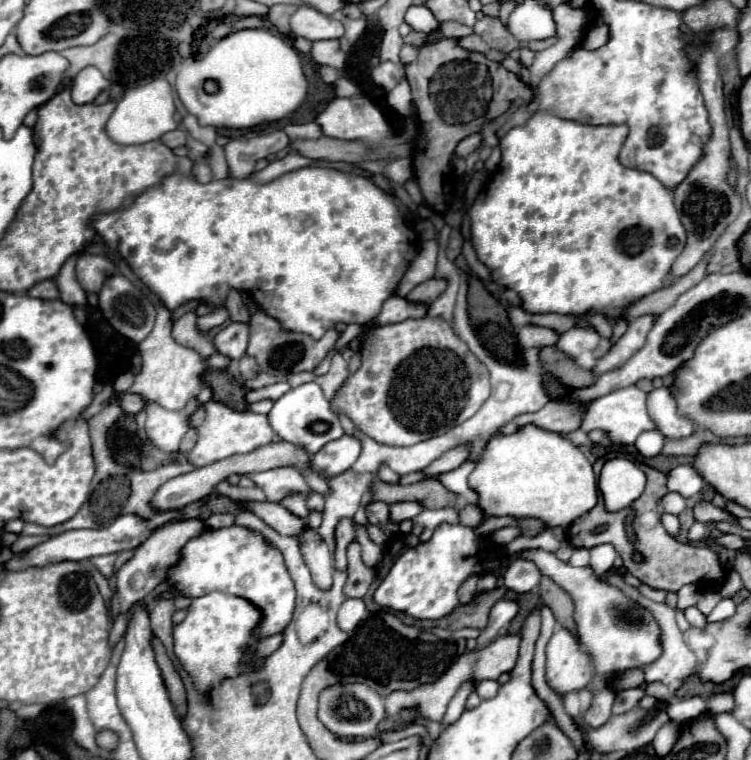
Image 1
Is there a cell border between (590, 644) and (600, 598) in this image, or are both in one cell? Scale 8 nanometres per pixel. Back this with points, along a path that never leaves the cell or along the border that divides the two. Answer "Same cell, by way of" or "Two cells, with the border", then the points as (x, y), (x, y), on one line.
Same cell, by way of (593, 641)

